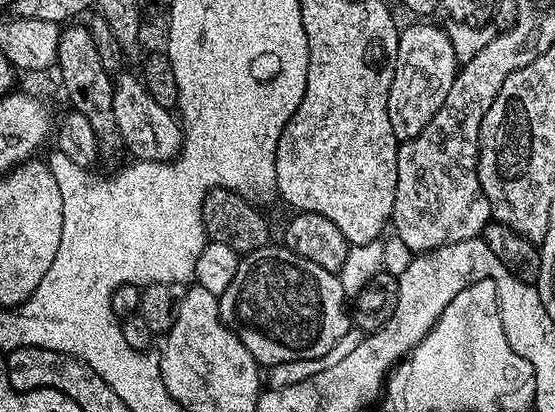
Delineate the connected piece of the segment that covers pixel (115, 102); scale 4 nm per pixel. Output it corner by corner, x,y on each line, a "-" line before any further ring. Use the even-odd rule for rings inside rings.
118,73
113,76
112,93
112,109
116,113
116,125
122,134
125,150
130,150
134,154
133,158
138,161
173,159
182,149
183,137
179,120
172,114
171,108
156,105
156,101
152,101
152,93
148,93
145,83
137,74
126,74

